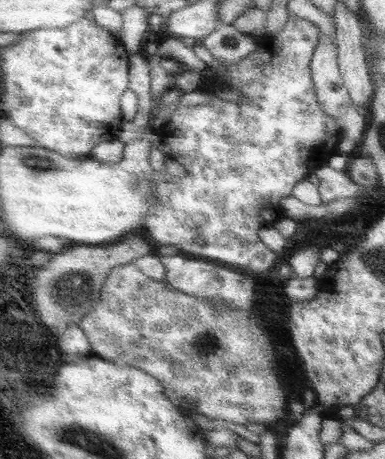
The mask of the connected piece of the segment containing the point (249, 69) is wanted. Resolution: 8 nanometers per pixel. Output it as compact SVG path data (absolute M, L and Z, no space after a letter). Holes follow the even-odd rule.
M290 16L281 32L266 37L259 36L254 54L236 65L224 62L224 68L229 71L232 80L221 75L219 62L213 64L219 78L224 80L203 80L206 87L202 87L202 91L215 98L212 104L179 108L173 115L172 122L161 125L160 134L174 149L173 158L184 164L190 174L176 178L172 184L166 184L168 178L165 178L165 181L158 182L155 186L155 210L147 218L146 224L147 233L152 239L160 244L174 245L183 254L239 268L256 277L274 266L278 252L270 250L260 240L260 231L266 230L278 216L284 216L279 201L292 194L296 182L306 179L316 166L328 165L329 158L338 153L339 126L318 102L311 66L320 35L322 33L312 23ZM226 84L233 84L245 92L246 99L242 108L232 104L232 101L216 97L214 90ZM198 218L204 222L204 226L200 226ZM200 238L203 238L204 244L198 242Z

